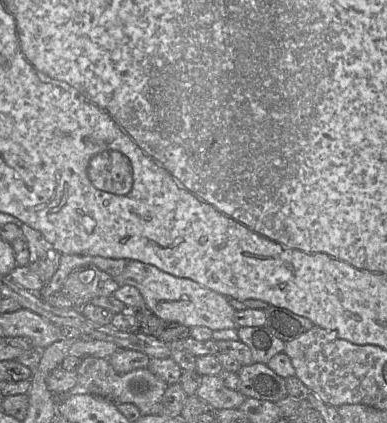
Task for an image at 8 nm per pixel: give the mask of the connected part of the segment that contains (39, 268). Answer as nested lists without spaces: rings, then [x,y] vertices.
[[[24,223],[20,228],[29,248],[29,266],[46,284],[57,271],[62,254],[38,230]]]

